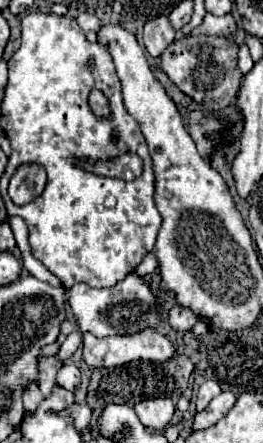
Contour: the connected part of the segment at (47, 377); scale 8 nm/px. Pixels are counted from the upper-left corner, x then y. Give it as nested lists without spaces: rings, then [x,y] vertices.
[[[54,356],[50,358],[42,358],[38,362],[38,374],[40,374],[40,390],[44,396],[48,396],[52,392],[52,388],[56,386],[56,372],[60,370],[62,362]]]

